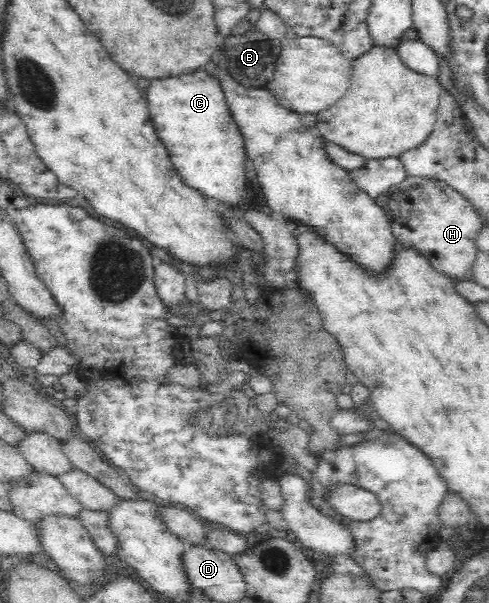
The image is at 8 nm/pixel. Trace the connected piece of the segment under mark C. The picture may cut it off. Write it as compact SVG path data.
M201 68L190 73L148 80L149 84L145 88L143 98L149 106L149 114L151 114L151 122L155 126L155 132L157 132L159 140L163 142L163 146L167 148L169 158L173 162L173 168L177 170L181 180L187 186L195 188L212 203L221 202L228 206L237 207L248 194L247 178L244 171L246 146L243 135L231 116L218 76Z

